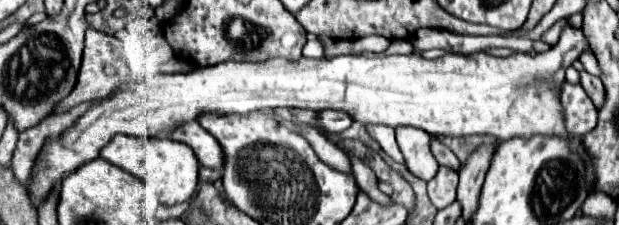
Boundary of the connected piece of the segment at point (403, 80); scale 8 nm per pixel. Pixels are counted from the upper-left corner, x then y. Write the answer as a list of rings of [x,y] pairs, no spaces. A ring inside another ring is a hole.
[[[564,26],[560,40],[548,52],[528,56],[528,54],[512,54],[508,58],[494,58],[484,52],[456,56],[446,54],[438,60],[418,58],[416,54],[408,56],[384,56],[384,58],[364,58],[364,56],[334,56],[334,58],[300,58],[298,62],[290,62],[286,58],[272,58],[270,62],[220,62],[218,66],[196,68],[188,74],[164,74],[156,76],[150,82],[138,82],[110,100],[104,100],[98,106],[92,106],[84,116],[70,126],[60,142],[52,142],[42,154],[44,168],[36,174],[36,178],[28,184],[28,192],[32,194],[34,204],[38,206],[48,194],[50,188],[66,174],[76,170],[88,160],[98,158],[102,146],[114,134],[130,134],[140,138],[162,136],[160,132],[168,132],[182,122],[196,120],[202,112],[222,112],[222,114],[248,114],[254,110],[274,110],[282,106],[292,108],[310,108],[310,110],[346,110],[358,122],[380,122],[388,126],[416,126],[426,130],[428,134],[438,136],[468,136],[468,134],[488,134],[498,140],[508,140],[514,136],[528,138],[530,134],[562,134],[570,138],[574,146],[582,146],[580,138],[566,134],[562,130],[562,114],[558,114],[558,82],[564,82],[564,72],[572,66],[580,54],[588,48],[588,38],[582,30],[574,26]]]

